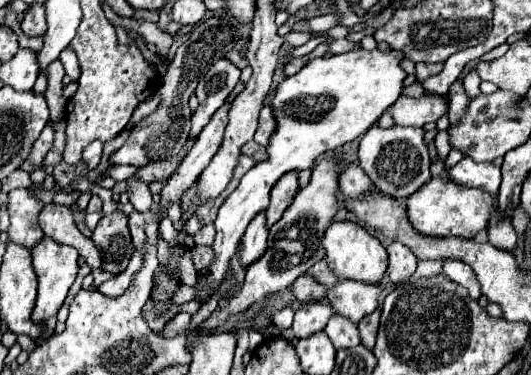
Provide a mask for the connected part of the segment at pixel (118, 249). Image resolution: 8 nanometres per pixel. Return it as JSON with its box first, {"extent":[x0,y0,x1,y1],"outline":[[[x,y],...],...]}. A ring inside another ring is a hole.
{"extent":[91,210,133,274],"outline":[[[115,210],[113,214],[103,216],[97,228],[93,230],[91,240],[101,252],[101,260],[103,260],[101,270],[111,274],[121,274],[133,254],[127,216],[123,214],[123,210]]]}

